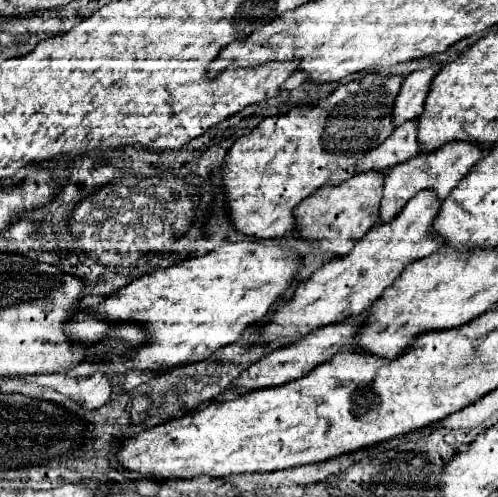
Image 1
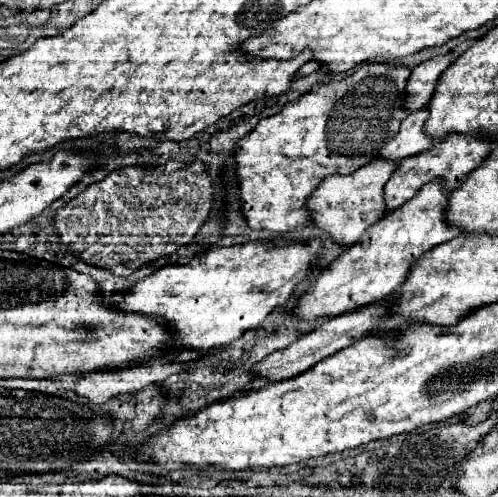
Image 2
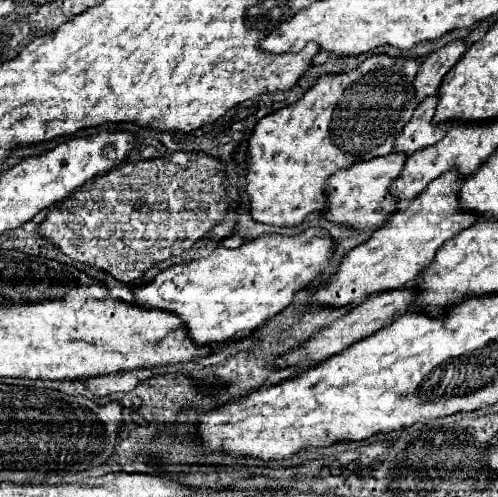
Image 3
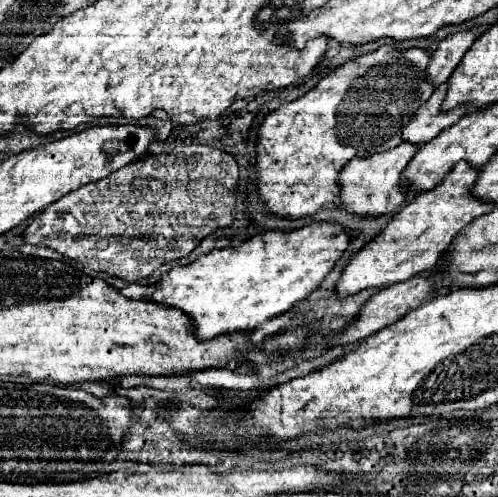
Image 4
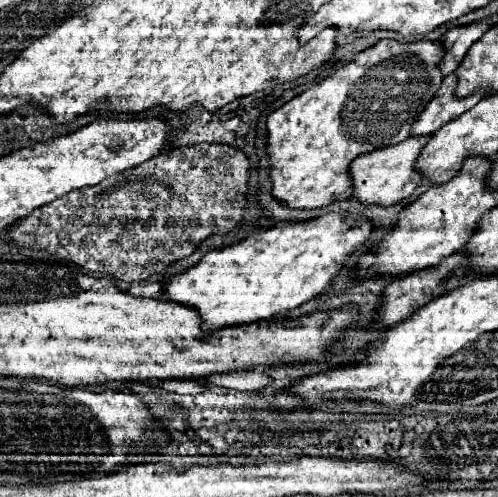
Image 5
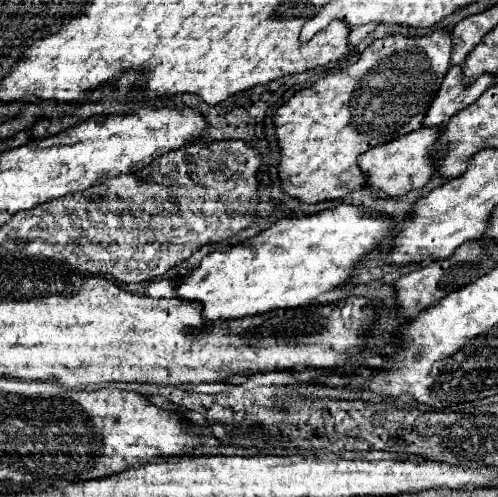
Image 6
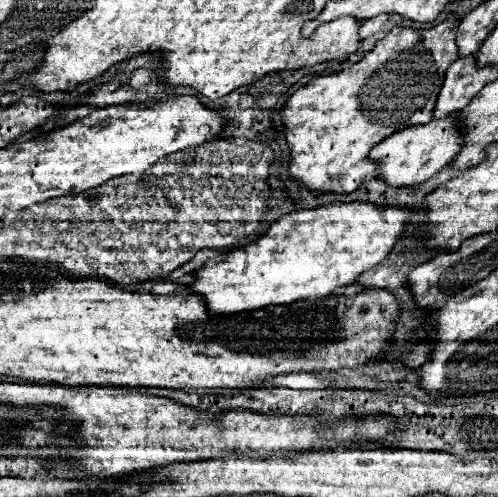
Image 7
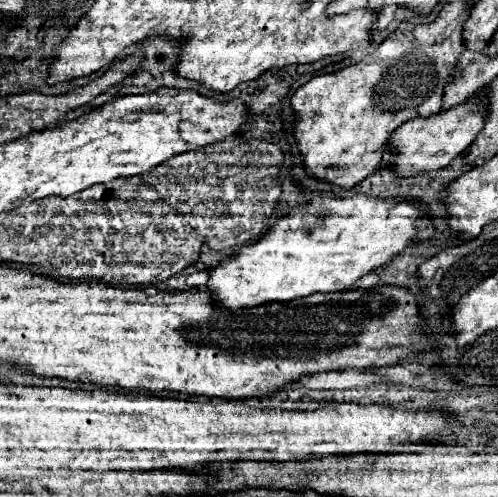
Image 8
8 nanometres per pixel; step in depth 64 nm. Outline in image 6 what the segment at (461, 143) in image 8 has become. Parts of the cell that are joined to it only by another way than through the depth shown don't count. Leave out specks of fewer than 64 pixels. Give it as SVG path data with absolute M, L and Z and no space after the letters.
M420 128L416 132L410 132L408 136L364 152L364 156L358 158L358 166L366 178L366 186L382 198L404 196L414 188L426 186L428 180L434 176L434 160L430 158L430 150L432 144L436 144L438 140L438 132L438 128Z

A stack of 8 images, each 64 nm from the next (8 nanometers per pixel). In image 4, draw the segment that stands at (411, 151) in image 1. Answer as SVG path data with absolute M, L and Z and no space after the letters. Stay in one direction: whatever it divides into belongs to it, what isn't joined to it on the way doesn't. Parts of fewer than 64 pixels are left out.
M446 84L436 88L434 94L430 96L430 100L424 102L416 110L414 118L410 120L410 124L402 132L404 142L418 144L418 146L426 144L426 142L434 140L442 130L456 124L468 112L468 108L454 108L452 112L440 112L440 104L444 102L444 94L446 94Z

